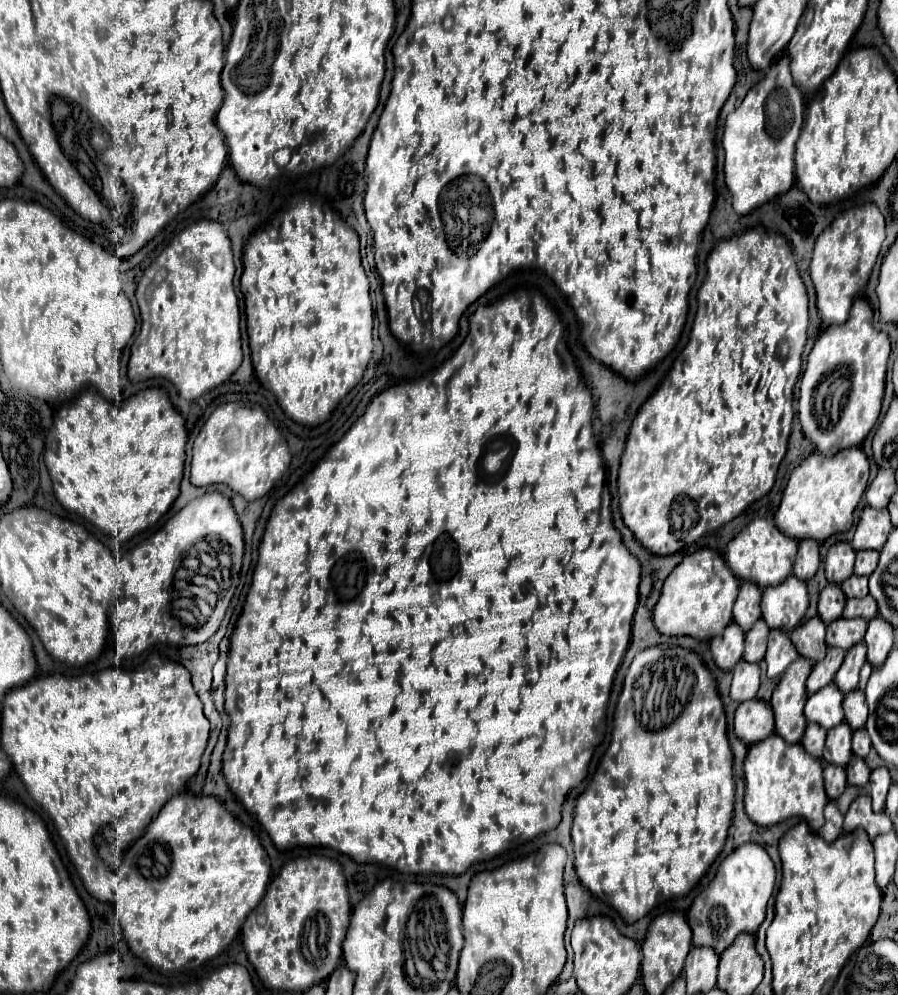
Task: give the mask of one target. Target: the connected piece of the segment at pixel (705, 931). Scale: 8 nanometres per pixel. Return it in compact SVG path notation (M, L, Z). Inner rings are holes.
M741 845L719 865L709 887L693 901L687 921L693 931L695 947L711 947L721 955L739 933L755 935L765 919L767 901L775 885L775 865L761 845Z

